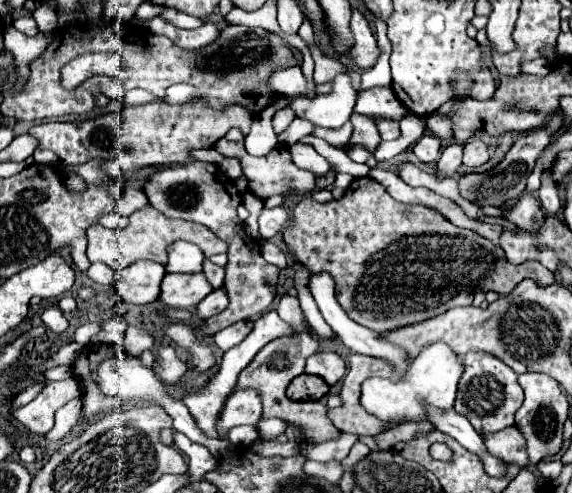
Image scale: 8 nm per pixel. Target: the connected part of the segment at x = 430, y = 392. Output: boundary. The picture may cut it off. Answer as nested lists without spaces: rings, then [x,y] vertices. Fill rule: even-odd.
[[[437,342],[419,352],[419,356],[411,362],[409,370],[399,382],[391,382],[389,378],[369,378],[363,384],[361,404],[373,416],[381,416],[381,420],[423,420],[425,410],[419,400],[433,404],[437,408],[453,408],[457,382],[463,374],[461,356],[457,356],[447,344]]]

